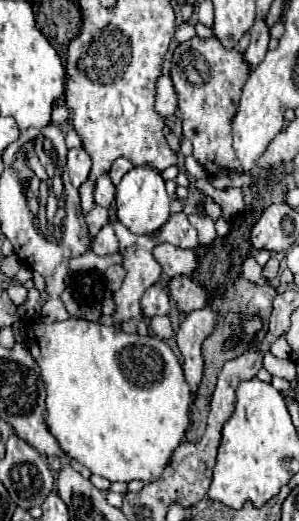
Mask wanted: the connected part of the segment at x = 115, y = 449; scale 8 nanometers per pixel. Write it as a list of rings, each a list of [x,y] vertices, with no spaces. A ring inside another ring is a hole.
[[[68,319],[62,323],[28,323],[28,347],[46,383],[46,425],[62,451],[108,481],[158,481],[190,427],[192,405],[182,365],[166,341],[152,335],[130,335],[86,319]]]

